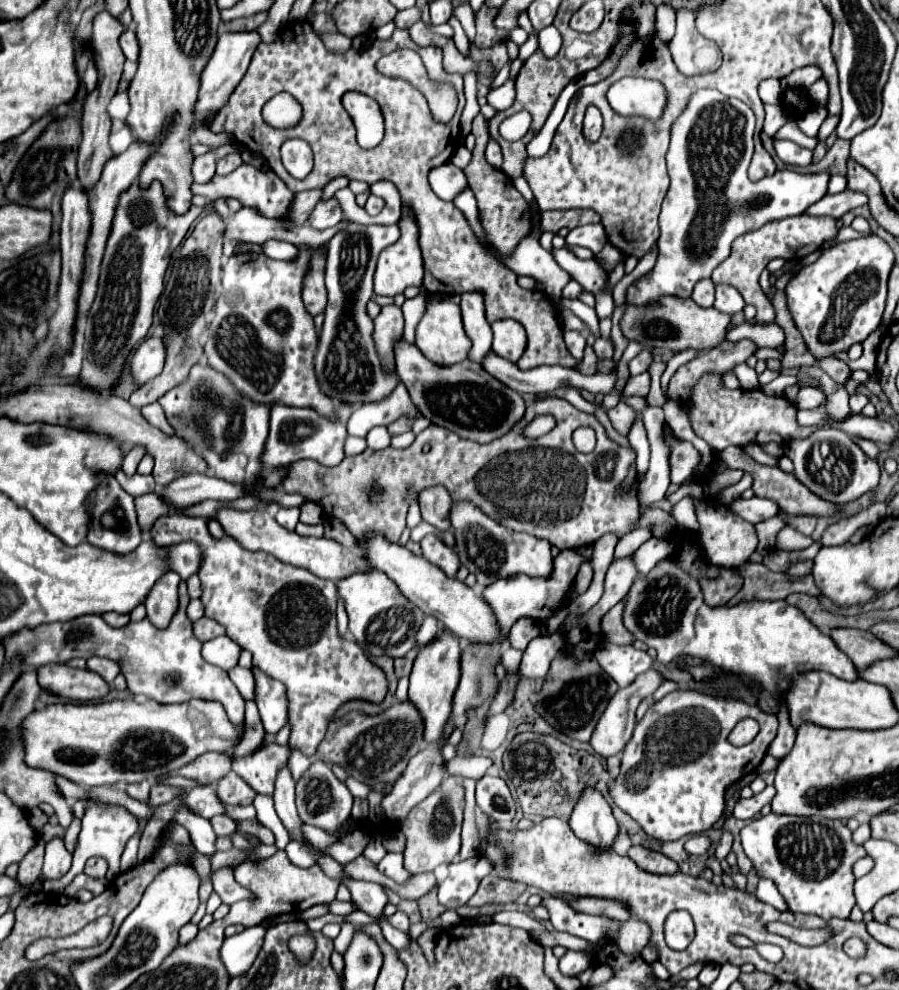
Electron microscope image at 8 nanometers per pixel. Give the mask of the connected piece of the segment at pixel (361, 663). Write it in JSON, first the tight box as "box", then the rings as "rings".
{"box":[152,514,388,756],"rings":[[[170,514],[170,518],[162,518],[156,524],[156,530],[152,538],[158,546],[188,540],[200,546],[202,562],[198,576],[202,582],[204,616],[220,622],[240,648],[252,652],[254,666],[286,686],[290,748],[312,756],[342,704],[352,700],[384,702],[388,694],[384,670],[370,662],[354,640],[342,638],[338,632],[334,582],[284,564],[262,550],[246,550],[228,534],[214,538],[208,532],[206,518]]]}

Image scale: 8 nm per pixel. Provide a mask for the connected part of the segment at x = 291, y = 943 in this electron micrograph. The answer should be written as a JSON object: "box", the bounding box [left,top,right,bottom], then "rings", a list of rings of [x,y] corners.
{"box":[288,934,316,964],"rings":[[[296,934],[288,940],[288,948],[300,964],[308,964],[316,950],[316,942],[314,942],[312,934]]]}

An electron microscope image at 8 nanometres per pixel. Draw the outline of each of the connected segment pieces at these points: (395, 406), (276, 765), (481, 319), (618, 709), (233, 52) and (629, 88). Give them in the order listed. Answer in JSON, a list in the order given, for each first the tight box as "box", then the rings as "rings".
[{"box":[348,380,416,438],"rings":[[[398,380],[392,394],[388,394],[380,402],[368,402],[368,404],[358,406],[348,420],[348,434],[366,438],[370,428],[388,426],[400,414],[408,414],[412,418],[416,416],[416,406],[412,404],[402,380]]]},{"box":[232,744,290,796],"rings":[[[266,744],[256,754],[248,758],[238,758],[232,762],[232,770],[244,778],[244,782],[258,794],[272,796],[274,794],[274,782],[278,772],[288,764],[290,760],[290,748]]]},{"box":[460,292,492,362],"rings":[[[464,292],[460,300],[460,308],[462,308],[462,322],[466,328],[466,334],[472,338],[472,350],[468,358],[474,362],[480,362],[480,358],[484,358],[484,352],[488,352],[492,344],[492,336],[490,336],[492,330],[484,316],[482,294]]]},{"box":[590,670,664,758],"rings":[[[648,670],[648,672],[640,674],[628,688],[618,690],[618,692],[612,696],[612,700],[608,702],[608,706],[606,706],[606,710],[604,710],[604,714],[602,714],[598,726],[596,726],[596,730],[594,730],[594,734],[592,734],[592,740],[590,740],[590,746],[594,748],[596,754],[600,754],[600,756],[604,756],[604,758],[610,758],[610,756],[616,756],[616,754],[620,754],[620,752],[624,750],[628,738],[632,736],[634,724],[636,724],[636,722],[634,722],[634,714],[636,714],[638,704],[640,704],[644,698],[652,696],[662,682],[664,682],[664,676],[662,676],[658,670]]]},{"box":[192,32,260,128],"rings":[[[224,32],[218,36],[216,48],[214,48],[208,64],[204,66],[204,70],[200,74],[200,92],[198,92],[198,100],[196,100],[192,128],[196,128],[198,124],[210,126],[214,116],[228,104],[232,92],[240,84],[240,78],[244,78],[248,64],[252,60],[252,54],[258,48],[258,44],[260,44],[258,32]]]},{"box":[606,76,668,122],"rings":[[[628,76],[614,82],[608,88],[606,98],[618,116],[622,118],[636,116],[650,122],[656,122],[662,118],[668,102],[666,88],[662,82],[636,78],[636,76]]]}]

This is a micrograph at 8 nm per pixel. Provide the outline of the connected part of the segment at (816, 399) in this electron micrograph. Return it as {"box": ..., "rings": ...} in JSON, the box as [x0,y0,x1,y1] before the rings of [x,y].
{"box":[796,388,826,410],"rings":[[[818,388],[812,390],[800,390],[798,398],[796,398],[796,406],[798,408],[806,408],[806,410],[814,410],[826,404],[826,394]]]}

